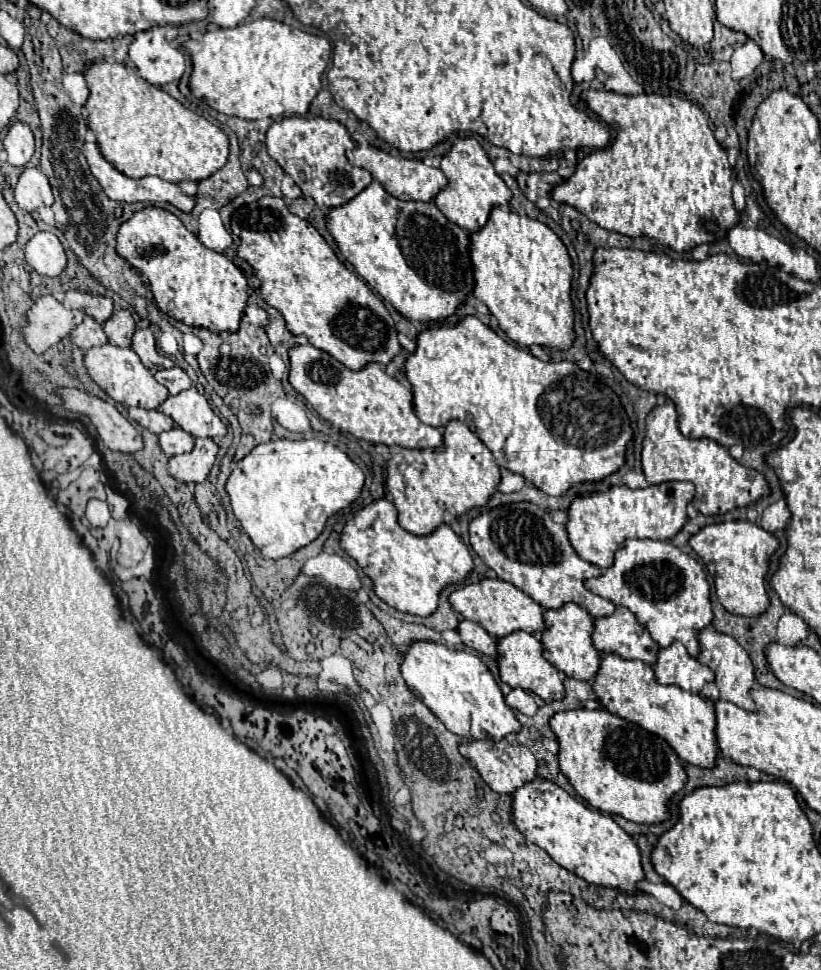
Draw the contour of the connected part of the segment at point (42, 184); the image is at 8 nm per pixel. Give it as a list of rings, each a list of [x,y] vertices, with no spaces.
[[[25,169],[15,185],[15,203],[25,211],[53,205],[53,191],[39,169]]]

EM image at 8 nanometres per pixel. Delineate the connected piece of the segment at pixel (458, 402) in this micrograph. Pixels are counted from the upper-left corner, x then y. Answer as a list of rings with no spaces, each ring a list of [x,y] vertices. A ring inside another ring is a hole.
[[[463,317],[457,325],[439,325],[435,329],[427,329],[423,333],[417,335],[417,347],[415,351],[405,359],[405,377],[407,381],[411,383],[411,389],[413,389],[413,409],[415,409],[415,415],[423,421],[423,423],[429,423],[433,427],[441,427],[445,425],[449,419],[459,419],[463,421],[485,445],[487,449],[493,453],[495,461],[499,467],[505,467],[513,473],[519,473],[523,475],[529,483],[533,483],[537,489],[541,489],[543,493],[547,495],[553,495],[553,497],[561,497],[571,485],[575,483],[583,483],[583,481],[599,481],[611,473],[615,473],[623,461],[625,461],[625,445],[627,441],[633,437],[633,431],[631,431],[631,425],[629,425],[629,419],[623,411],[623,405],[619,401],[619,397],[605,385],[601,383],[595,375],[579,369],[575,363],[571,361],[541,361],[537,357],[533,357],[527,349],[519,349],[517,345],[513,343],[507,343],[505,339],[501,339],[493,329],[489,329],[487,325],[483,325],[477,317]]]

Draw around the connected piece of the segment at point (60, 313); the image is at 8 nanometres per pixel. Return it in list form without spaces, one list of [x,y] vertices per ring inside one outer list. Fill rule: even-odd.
[[[43,295],[27,311],[27,327],[23,329],[25,343],[35,353],[45,353],[49,347],[67,337],[83,321],[83,317],[85,315],[81,311],[65,309],[51,295]]]

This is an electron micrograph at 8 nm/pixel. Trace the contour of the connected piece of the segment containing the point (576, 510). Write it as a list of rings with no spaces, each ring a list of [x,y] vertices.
[[[659,483],[643,489],[629,489],[625,485],[609,487],[607,491],[595,491],[587,497],[575,497],[567,509],[567,535],[583,561],[589,561],[601,569],[611,565],[615,551],[625,539],[671,539],[681,531],[687,521],[687,505],[695,495],[691,483]]]

